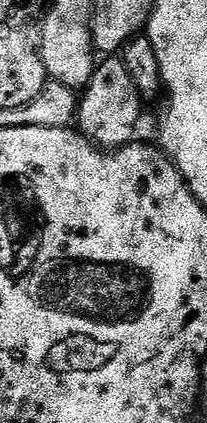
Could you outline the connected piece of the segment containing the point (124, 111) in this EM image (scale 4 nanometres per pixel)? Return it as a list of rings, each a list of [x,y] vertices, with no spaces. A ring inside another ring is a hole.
[[[109,54],[105,60],[93,69],[93,76],[85,85],[79,96],[79,103],[75,113],[75,124],[82,136],[86,136],[90,142],[102,150],[125,148],[138,139],[137,127],[141,124],[141,104],[143,97],[138,92],[135,82],[131,82],[131,74],[127,74],[127,66],[121,61],[120,55]]]

